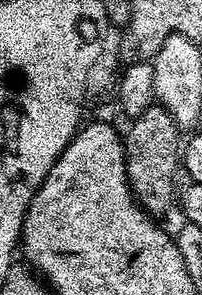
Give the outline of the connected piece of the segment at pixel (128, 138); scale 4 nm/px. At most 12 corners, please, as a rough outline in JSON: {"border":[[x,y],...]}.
{"border":[[154,103],[125,130],[126,174],[151,215],[175,204],[180,128]]}

